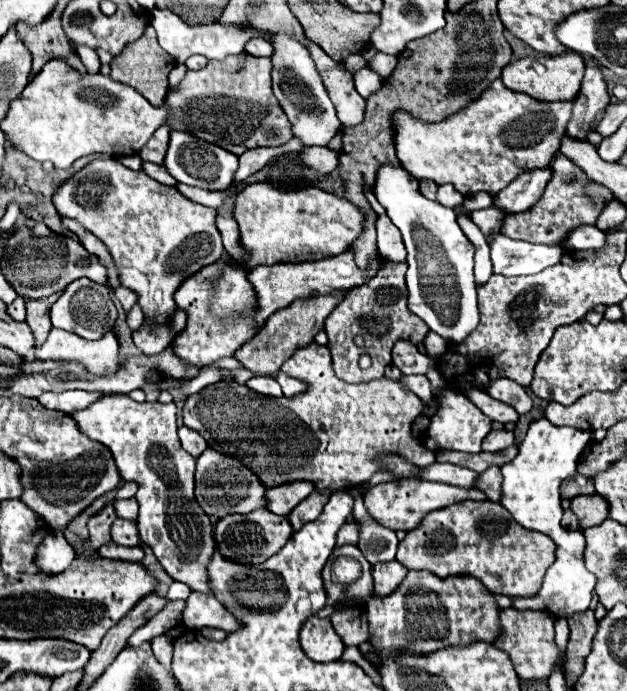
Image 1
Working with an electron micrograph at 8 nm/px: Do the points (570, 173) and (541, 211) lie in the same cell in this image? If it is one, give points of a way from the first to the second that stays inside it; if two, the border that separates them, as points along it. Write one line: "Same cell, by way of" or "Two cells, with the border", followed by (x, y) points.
Same cell, by way of (547, 199)

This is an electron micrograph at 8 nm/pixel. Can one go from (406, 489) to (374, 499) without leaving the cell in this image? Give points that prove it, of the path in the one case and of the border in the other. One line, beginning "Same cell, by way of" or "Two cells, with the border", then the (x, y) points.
Same cell, by way of (402, 491), (400, 502), (387, 513)

